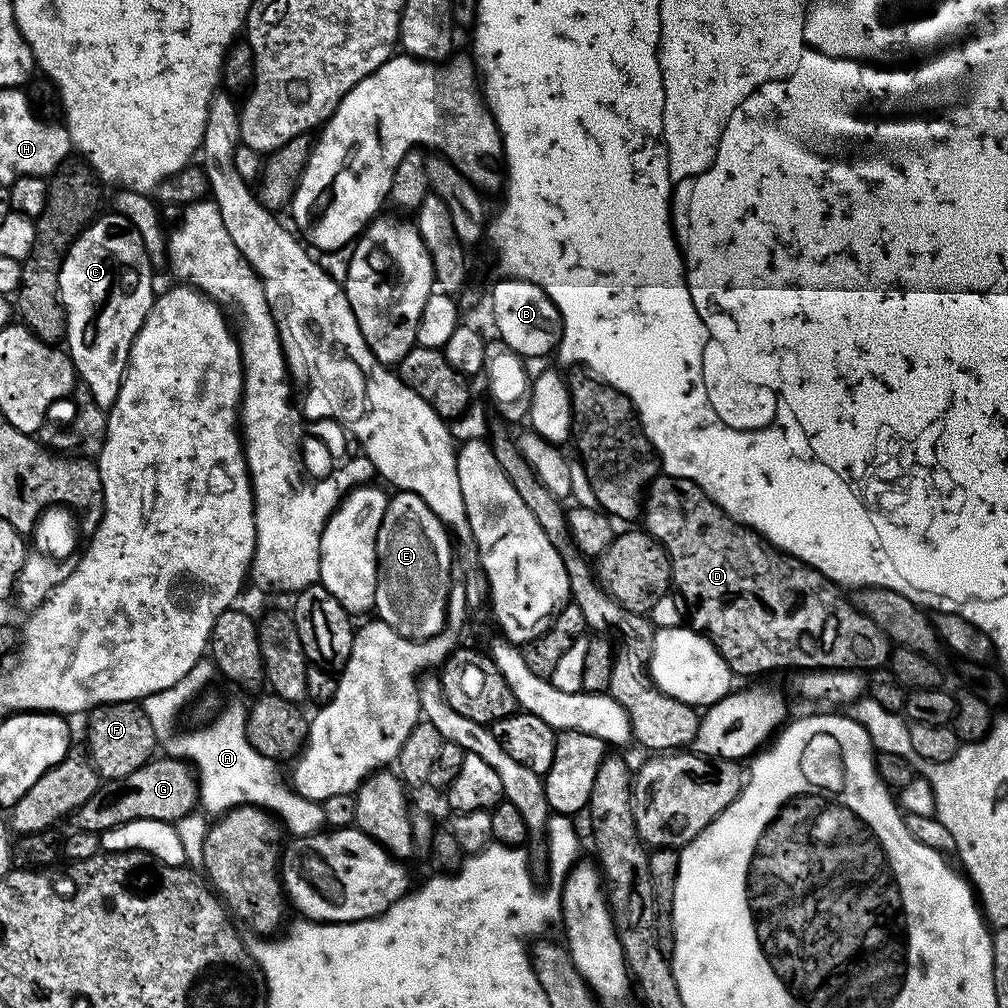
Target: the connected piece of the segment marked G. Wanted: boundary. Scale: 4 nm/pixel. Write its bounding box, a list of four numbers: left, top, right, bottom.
[72,754,200,833]

